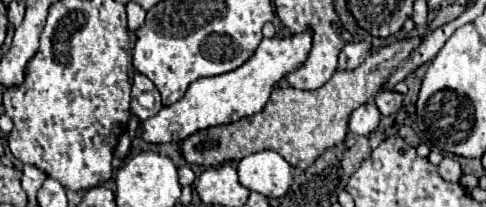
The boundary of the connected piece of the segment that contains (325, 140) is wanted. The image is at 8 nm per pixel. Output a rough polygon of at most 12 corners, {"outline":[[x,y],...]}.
{"outline":[[423,37],[337,69],[315,91],[275,87],[261,113],[197,131],[187,163],[273,149],[305,169],[345,141]]}

